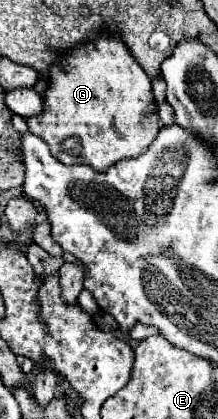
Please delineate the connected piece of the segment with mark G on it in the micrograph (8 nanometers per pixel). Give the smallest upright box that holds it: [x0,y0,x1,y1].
[26,29,158,171]

